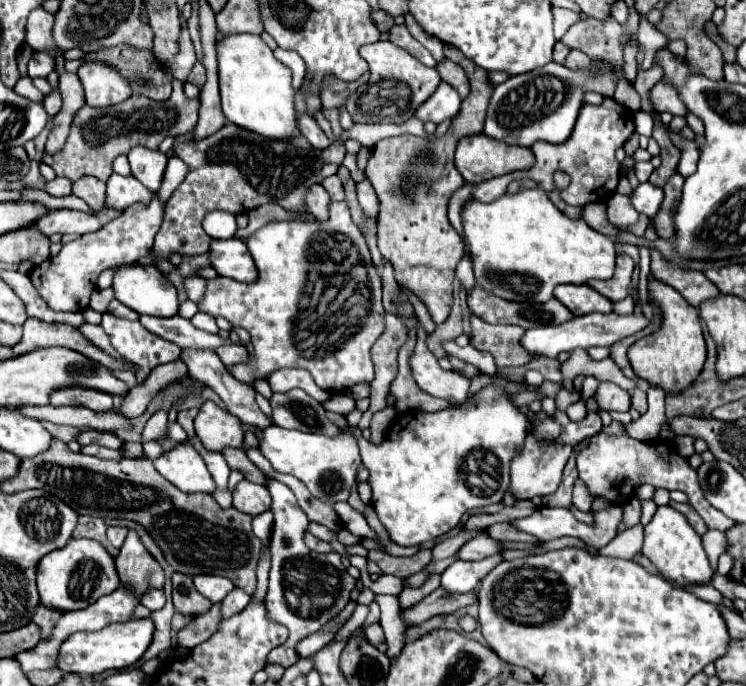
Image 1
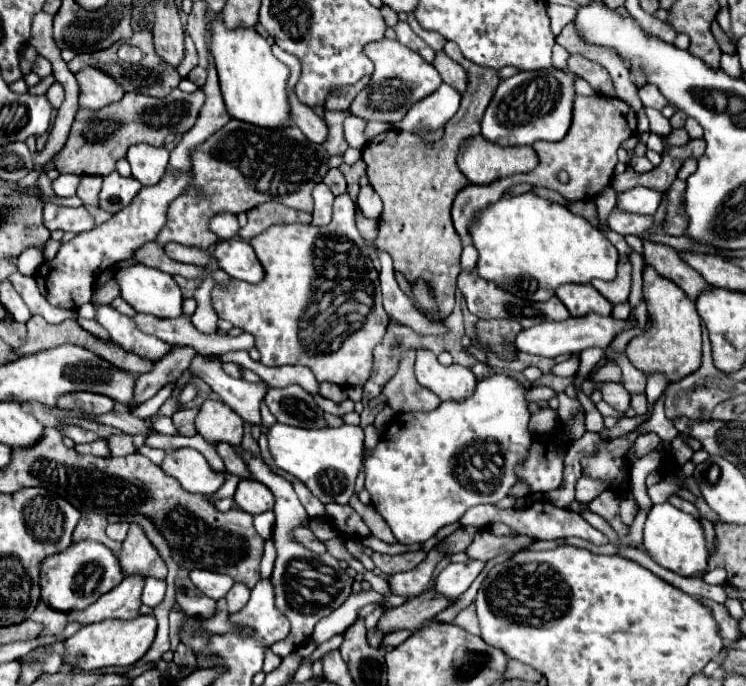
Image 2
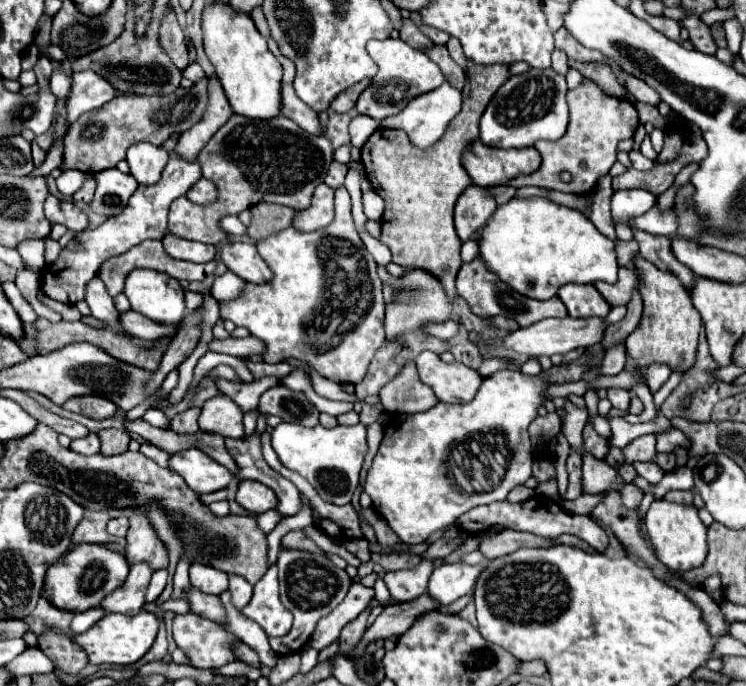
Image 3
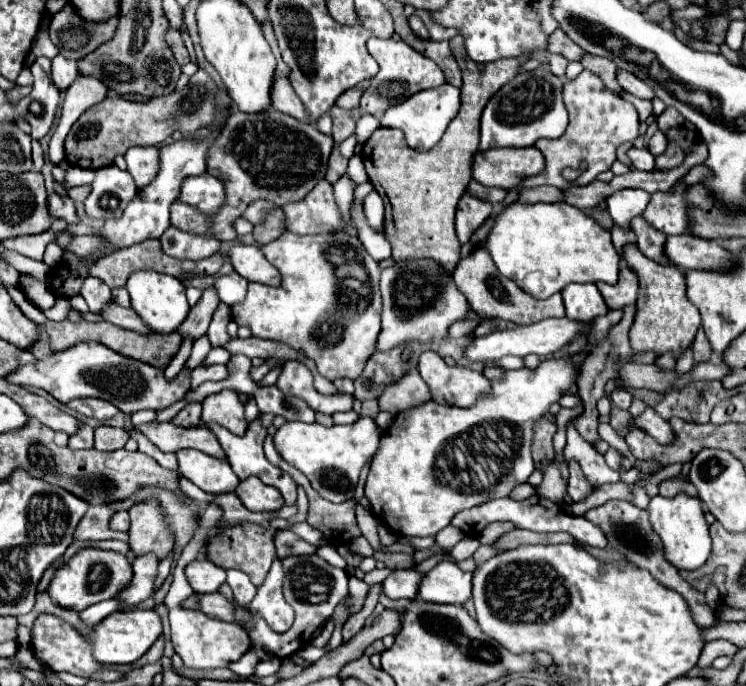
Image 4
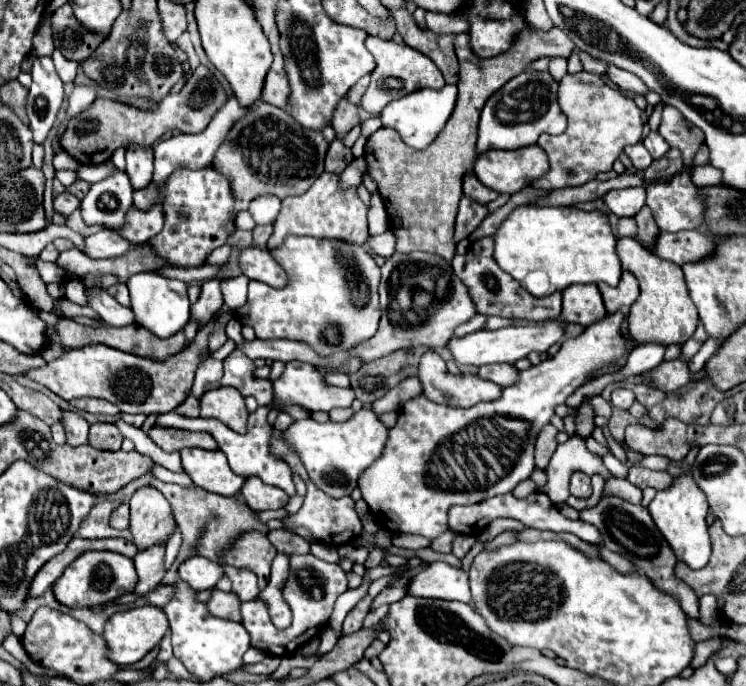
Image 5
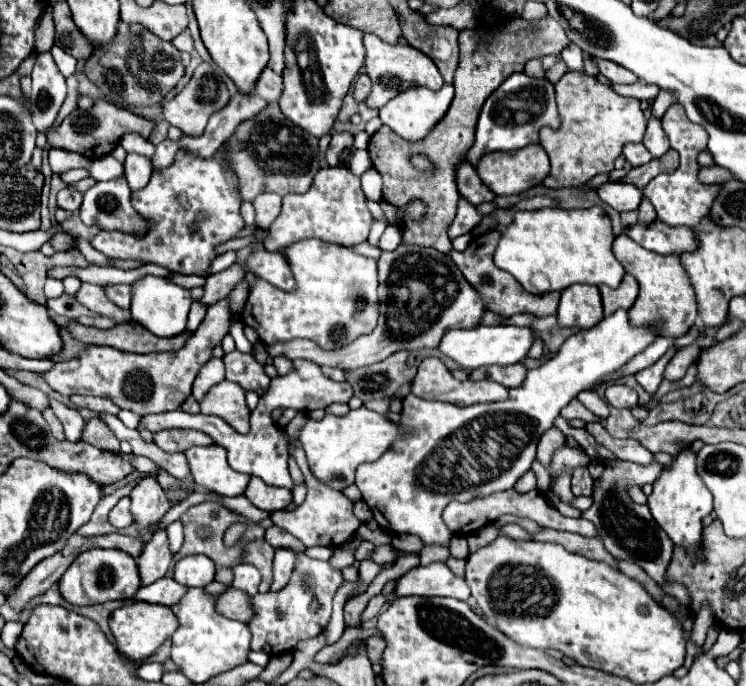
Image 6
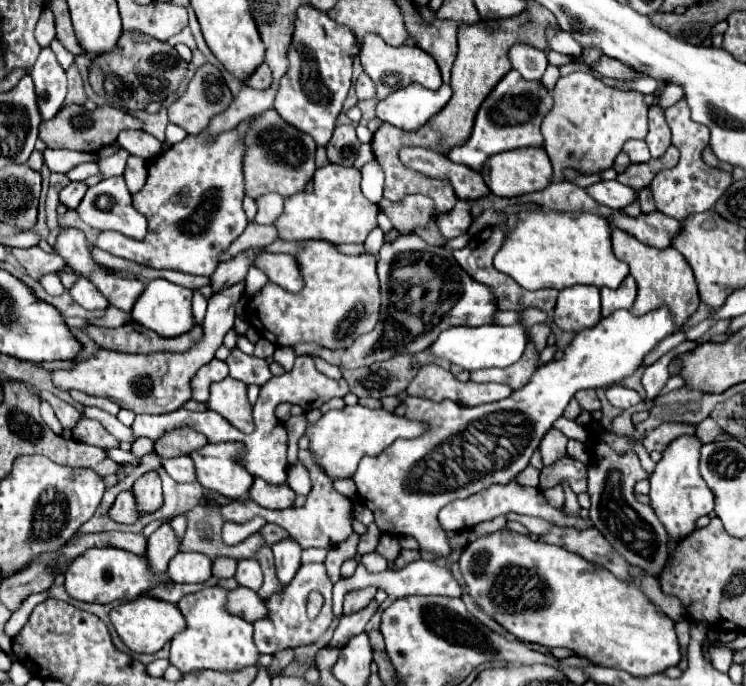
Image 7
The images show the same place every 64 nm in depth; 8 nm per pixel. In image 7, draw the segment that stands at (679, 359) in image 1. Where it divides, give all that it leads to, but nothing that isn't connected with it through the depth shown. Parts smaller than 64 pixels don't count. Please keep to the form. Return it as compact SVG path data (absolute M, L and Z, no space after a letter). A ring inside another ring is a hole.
M612 228L612 246L614 254L630 266L630 274L636 278L638 284L638 296L636 304L632 306L634 314L646 314L660 304L666 304L672 308L672 314L676 318L676 324L684 324L686 318L698 308L700 296L696 288L696 280L692 276L692 268L688 268L688 262L676 248L648 248L648 244L640 244L634 236L628 236L620 228Z

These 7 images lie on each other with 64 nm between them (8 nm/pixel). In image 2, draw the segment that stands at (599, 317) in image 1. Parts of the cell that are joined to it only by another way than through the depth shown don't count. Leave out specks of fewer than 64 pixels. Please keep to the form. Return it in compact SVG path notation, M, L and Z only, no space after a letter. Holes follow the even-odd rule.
M588 314L582 318L568 318L562 322L540 322L528 330L522 330L516 340L514 346L518 352L528 352L528 354L538 354L538 356L546 356L546 358L556 358L558 354L578 354L586 348L598 346L598 348L606 348L610 344L610 340L614 336L618 336L628 324L624 320L614 320L612 316L596 316L596 314Z

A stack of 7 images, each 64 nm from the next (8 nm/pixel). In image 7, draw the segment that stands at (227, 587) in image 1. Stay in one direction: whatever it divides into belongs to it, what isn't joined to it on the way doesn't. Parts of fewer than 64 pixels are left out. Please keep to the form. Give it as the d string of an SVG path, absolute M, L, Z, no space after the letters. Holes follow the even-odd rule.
M178 552L170 560L166 574L178 584L204 582L212 574L212 560L198 552Z

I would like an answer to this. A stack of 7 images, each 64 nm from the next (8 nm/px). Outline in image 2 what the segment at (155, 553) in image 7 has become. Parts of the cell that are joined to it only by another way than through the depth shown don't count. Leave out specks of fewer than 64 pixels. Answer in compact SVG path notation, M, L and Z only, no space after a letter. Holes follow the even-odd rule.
M128 574L120 586L116 586L112 592L104 594L96 604L88 606L86 610L76 610L68 612L70 622L82 622L82 624L92 624L100 622L106 618L136 618L140 616L140 606L142 606L142 588L144 588L146 576L140 574Z

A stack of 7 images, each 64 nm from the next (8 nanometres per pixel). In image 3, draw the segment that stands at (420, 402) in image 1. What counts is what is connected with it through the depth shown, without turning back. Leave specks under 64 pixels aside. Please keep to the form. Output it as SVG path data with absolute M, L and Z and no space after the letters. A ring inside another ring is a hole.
M414 362L406 364L404 370L380 390L380 404L386 412L420 412L436 404L432 390L420 380Z

